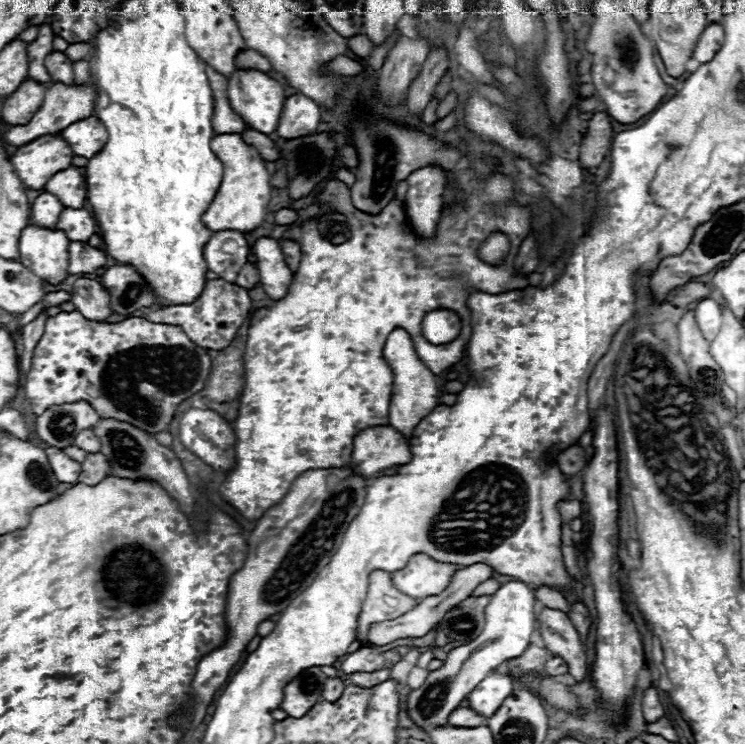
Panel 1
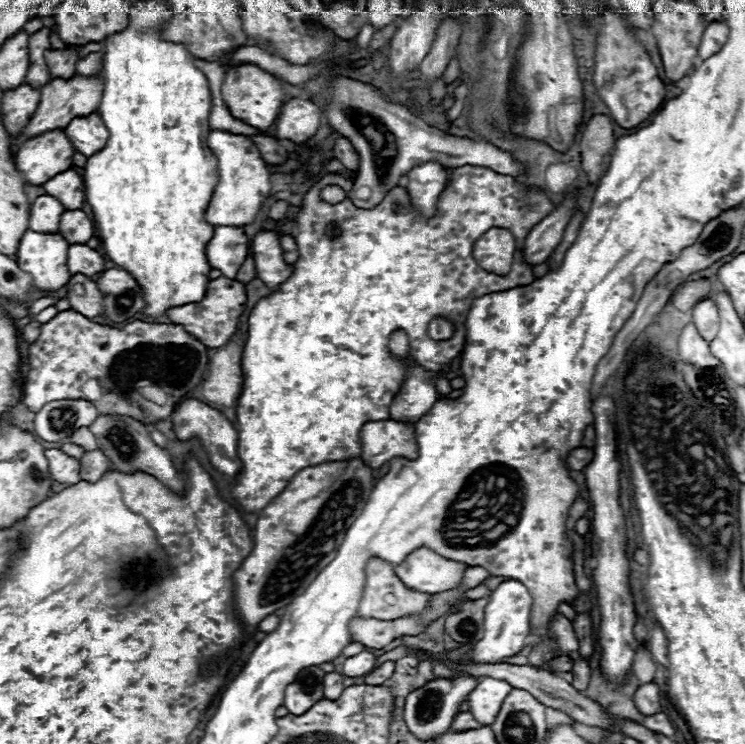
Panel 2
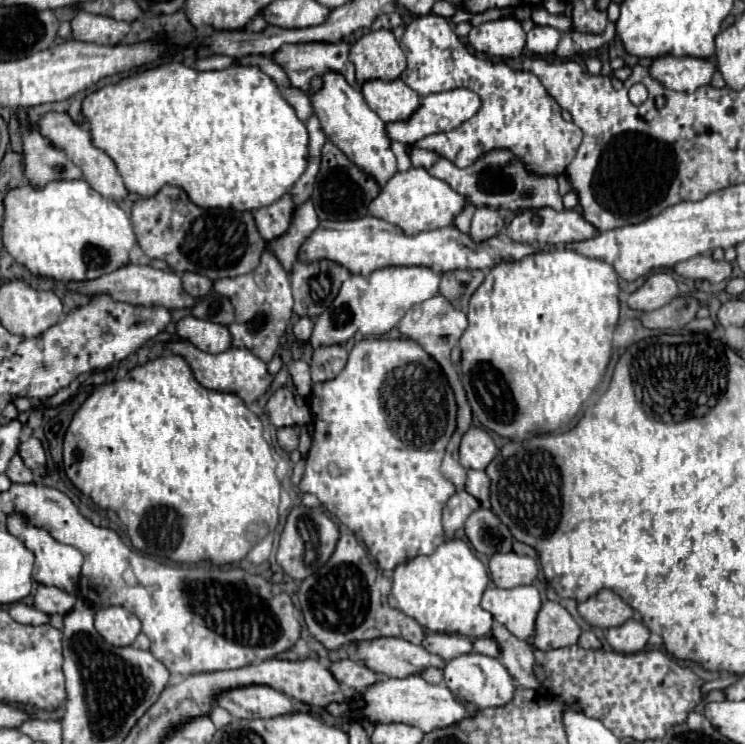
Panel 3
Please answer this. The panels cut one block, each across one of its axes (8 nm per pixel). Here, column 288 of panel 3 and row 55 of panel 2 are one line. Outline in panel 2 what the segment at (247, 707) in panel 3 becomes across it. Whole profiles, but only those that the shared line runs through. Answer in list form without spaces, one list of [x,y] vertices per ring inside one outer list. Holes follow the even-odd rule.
[[[712,22],[712,24],[708,24],[708,28],[702,34],[700,46],[698,46],[698,56],[704,58],[704,60],[714,56],[722,48],[726,38],[728,38],[728,24],[726,22]]]

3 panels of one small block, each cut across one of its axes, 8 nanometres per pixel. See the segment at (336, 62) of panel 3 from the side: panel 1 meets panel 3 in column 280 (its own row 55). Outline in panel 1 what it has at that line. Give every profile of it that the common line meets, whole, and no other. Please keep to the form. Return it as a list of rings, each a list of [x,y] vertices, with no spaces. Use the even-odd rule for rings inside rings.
[[[50,52],[50,56],[46,56],[46,70],[52,76],[52,82],[62,82],[62,84],[74,82],[72,60],[64,52]]]

